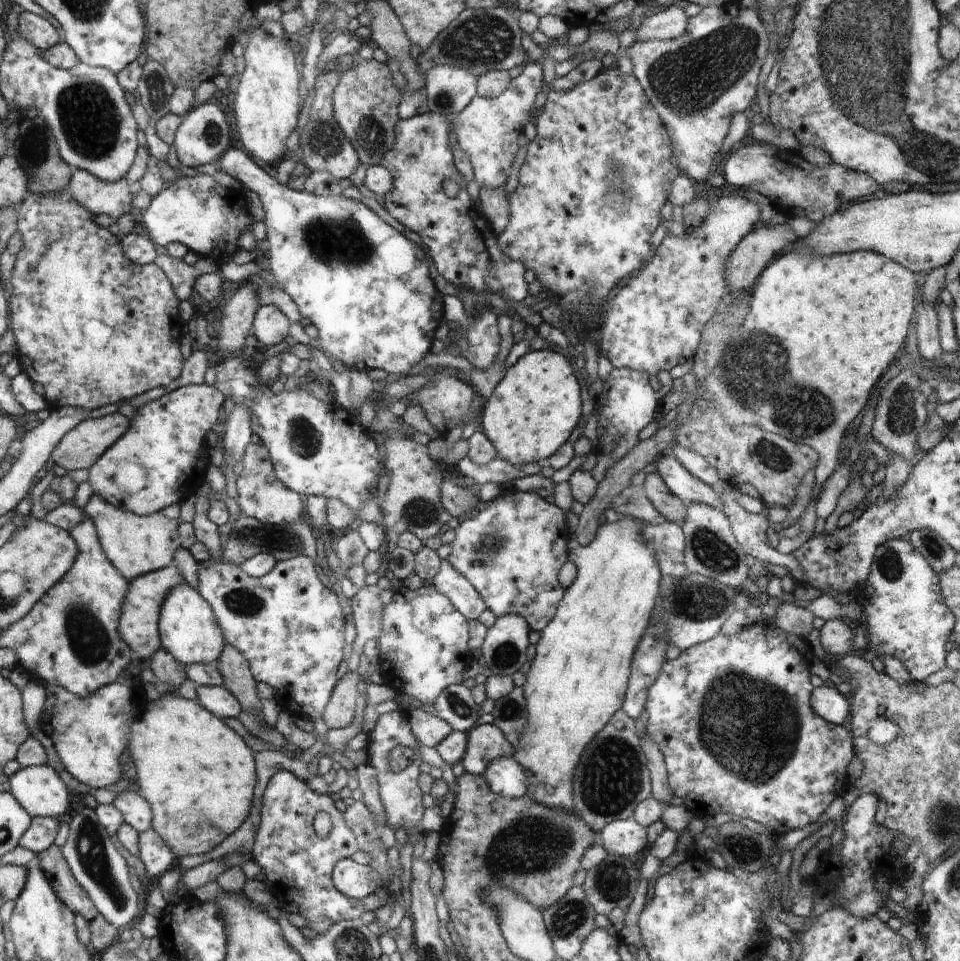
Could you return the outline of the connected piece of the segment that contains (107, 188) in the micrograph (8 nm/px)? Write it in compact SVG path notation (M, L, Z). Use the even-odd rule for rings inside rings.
M77 168L72 173L68 190L93 215L106 214L118 220L132 210L132 196L128 185L130 182L127 178L109 183L101 181L87 170Z

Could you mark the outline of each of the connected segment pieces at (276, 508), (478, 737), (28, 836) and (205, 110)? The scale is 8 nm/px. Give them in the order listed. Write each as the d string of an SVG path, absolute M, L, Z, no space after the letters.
M250 443L244 451L244 468L236 480L238 505L242 514L255 518L261 523L280 525L296 522L302 516L304 504L296 491L289 488L276 474L270 451L262 443Z
M476 724L469 731L467 754L462 760L465 772L482 775L492 761L513 757L513 746L494 724Z
M35 817L31 826L23 834L19 846L34 854L42 853L43 850L55 844L55 838L62 821L54 817Z
M210 103L190 109L183 116L183 121L175 132L173 144L177 150L178 163L184 166L197 169L202 164L216 160L226 150L226 146L230 144L230 128L226 124L222 110L216 104Z

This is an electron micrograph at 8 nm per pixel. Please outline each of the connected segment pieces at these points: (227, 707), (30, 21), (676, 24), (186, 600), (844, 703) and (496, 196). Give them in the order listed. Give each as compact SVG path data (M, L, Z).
M223 684L220 686L197 685L198 702L220 718L236 718L243 711L239 699Z
M23 11L19 14L16 34L34 43L42 52L60 42L58 32L50 22L35 13Z
M676 4L642 19L636 40L677 39L686 32L689 18L684 13L683 5Z
M187 582L176 588L163 602L159 621L162 648L166 649L180 664L211 663L217 660L224 646L225 636L211 603Z
M823 685L815 688L811 703L817 715L838 726L846 720L848 712L851 712L848 700L842 696L842 692Z
M481 186L479 199L485 217L492 222L495 236L498 236L509 221L508 194L504 193L504 189L490 189L489 186Z

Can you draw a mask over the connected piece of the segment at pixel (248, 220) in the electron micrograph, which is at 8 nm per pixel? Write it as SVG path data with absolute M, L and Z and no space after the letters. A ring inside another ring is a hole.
M200 172L193 177L178 176L151 200L148 208L140 212L137 218L146 228L149 240L155 244L166 246L173 242L182 243L192 253L212 258L221 268L224 260L232 259L237 251L246 246L247 241L241 236L252 230L255 222L243 187L237 192Z

